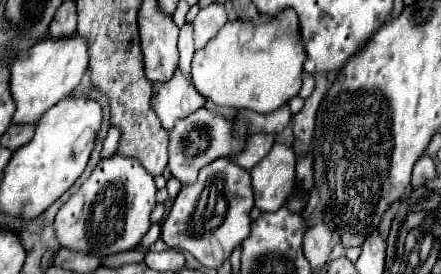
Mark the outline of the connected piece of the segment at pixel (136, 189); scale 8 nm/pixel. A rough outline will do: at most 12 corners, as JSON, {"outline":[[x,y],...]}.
{"outline":[[101,159],[57,211],[61,247],[131,251],[155,181],[139,159]]}

